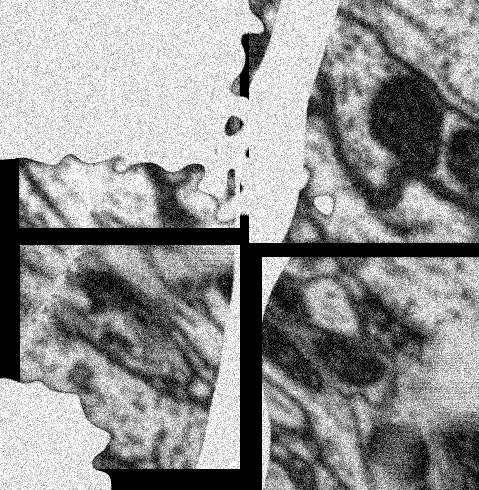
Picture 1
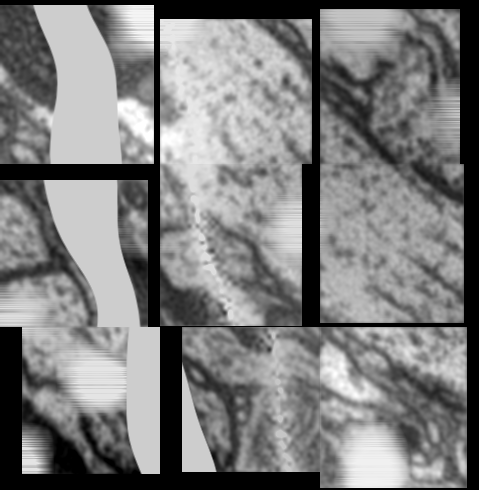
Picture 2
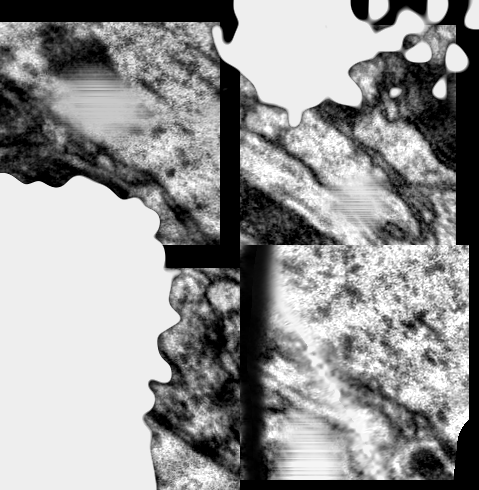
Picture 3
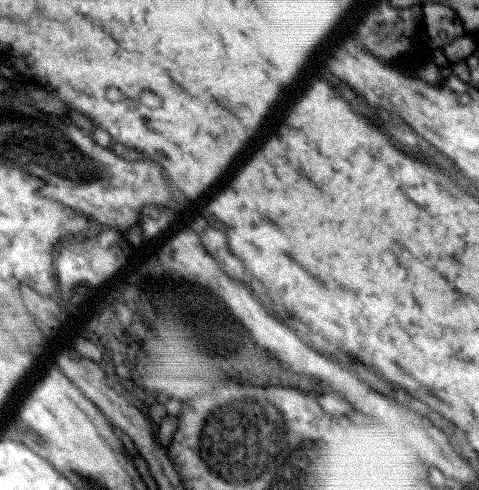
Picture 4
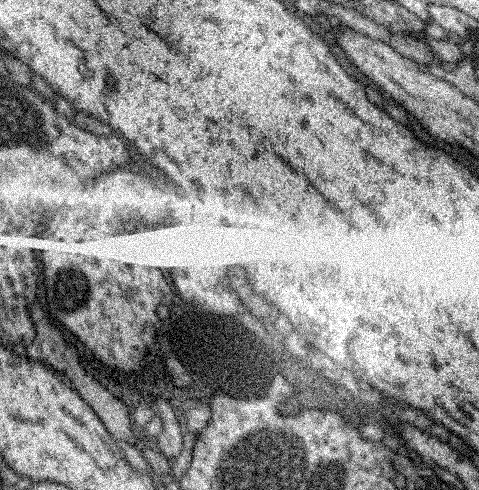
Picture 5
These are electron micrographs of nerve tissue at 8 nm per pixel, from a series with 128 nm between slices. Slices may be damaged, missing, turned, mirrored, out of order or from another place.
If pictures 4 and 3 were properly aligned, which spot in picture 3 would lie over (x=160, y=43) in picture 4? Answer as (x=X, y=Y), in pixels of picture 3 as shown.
(x=156, y=55)

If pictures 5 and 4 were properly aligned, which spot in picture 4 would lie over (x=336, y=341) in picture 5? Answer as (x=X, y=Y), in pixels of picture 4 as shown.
(x=312, y=309)

